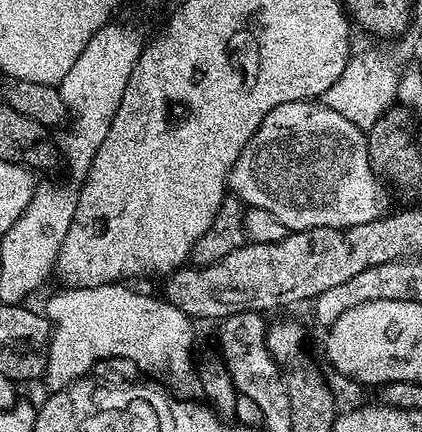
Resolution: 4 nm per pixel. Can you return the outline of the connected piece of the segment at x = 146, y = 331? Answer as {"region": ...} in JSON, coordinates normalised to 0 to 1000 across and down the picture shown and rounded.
{"region":[[[263,653],[249,662],[142,667],[135,681],[116,685],[114,701],[100,711],[123,750],[114,847],[100,877],[107,905],[154,903],[168,884],[216,868],[218,845],[244,829],[296,829],[355,873],[372,875],[360,880],[391,884],[379,889],[410,914],[436,926],[476,919],[467,840],[460,829],[455,838],[457,738],[386,688],[358,690],[308,664]]]}

